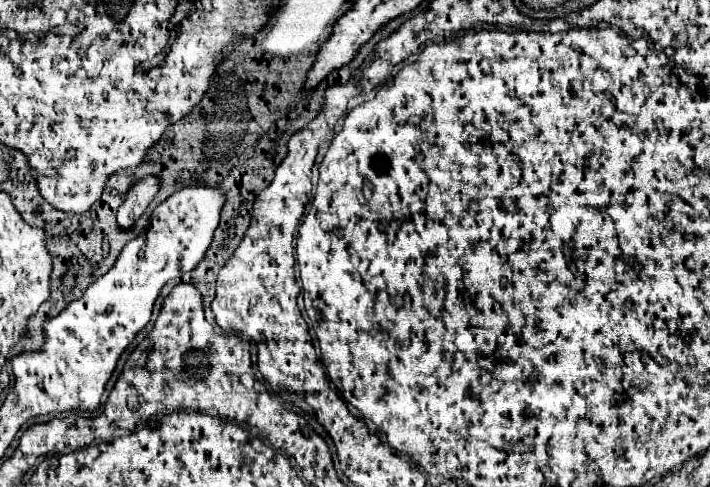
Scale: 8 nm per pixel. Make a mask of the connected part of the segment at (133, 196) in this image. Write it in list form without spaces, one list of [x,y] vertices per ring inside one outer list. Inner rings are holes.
[[[143,176],[139,180],[133,180],[129,190],[125,192],[125,200],[119,206],[117,212],[117,224],[121,228],[131,228],[133,222],[147,210],[149,202],[157,196],[157,192],[161,190],[161,180],[159,176]]]

